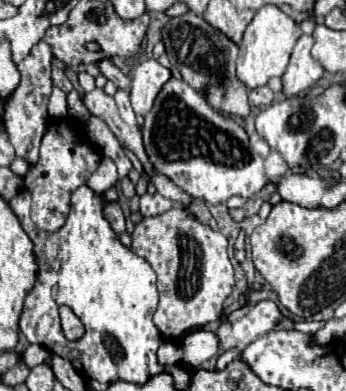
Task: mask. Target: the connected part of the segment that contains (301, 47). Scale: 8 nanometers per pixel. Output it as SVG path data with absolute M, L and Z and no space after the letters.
M303 34L293 48L291 62L287 66L287 72L283 74L283 92L287 96L309 90L325 72L323 66L311 56L313 42L313 36Z

